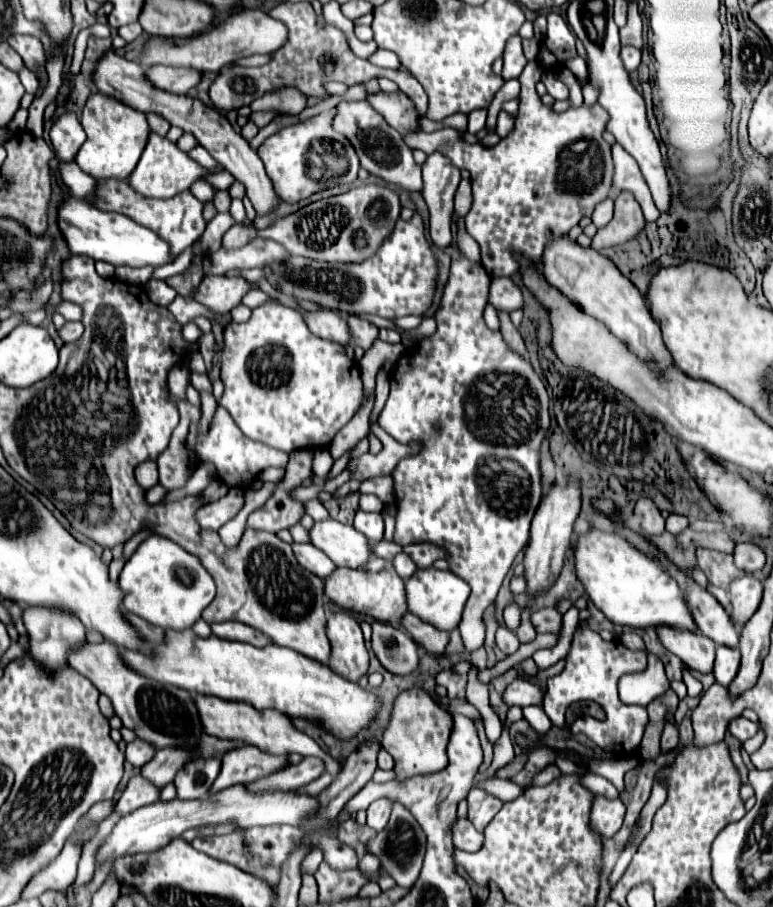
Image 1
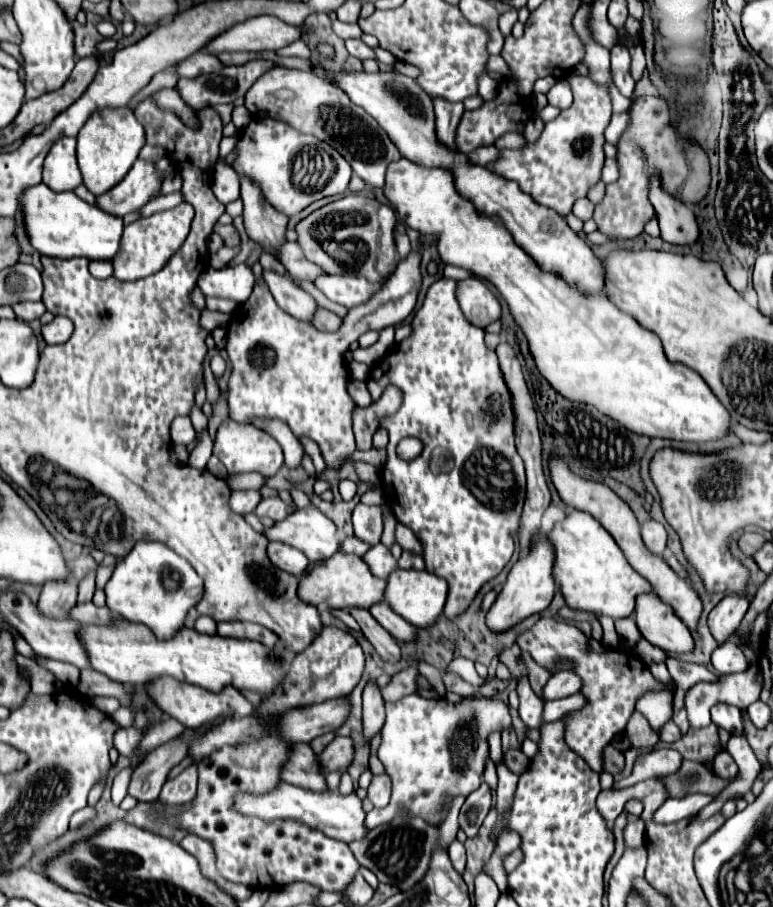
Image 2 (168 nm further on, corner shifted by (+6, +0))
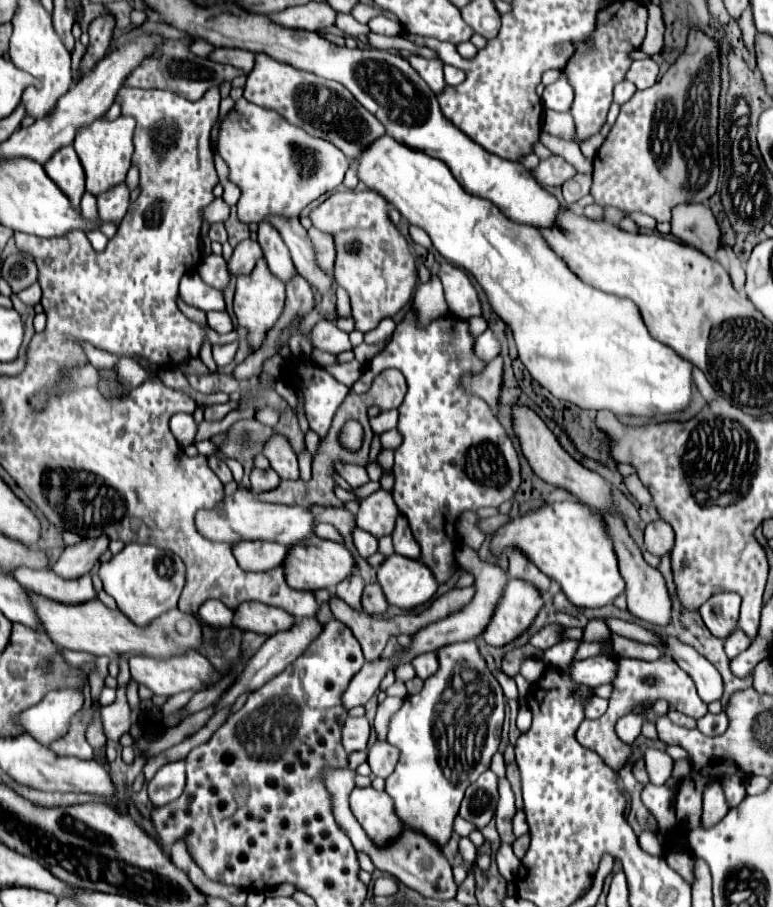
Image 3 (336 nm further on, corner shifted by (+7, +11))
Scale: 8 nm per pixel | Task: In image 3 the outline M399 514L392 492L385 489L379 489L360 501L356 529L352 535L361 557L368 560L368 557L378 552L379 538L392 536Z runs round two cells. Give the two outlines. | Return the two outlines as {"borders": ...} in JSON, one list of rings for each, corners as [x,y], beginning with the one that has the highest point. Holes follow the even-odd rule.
{"borders":[[[[379,489],[359,503],[356,528],[377,537],[392,536],[400,511],[393,500],[392,492]]],[[[356,528],[353,531],[354,546],[359,552],[359,555],[368,560],[368,557],[375,554],[379,550],[377,537],[363,531],[363,529]]]]}

